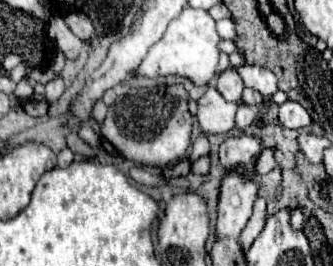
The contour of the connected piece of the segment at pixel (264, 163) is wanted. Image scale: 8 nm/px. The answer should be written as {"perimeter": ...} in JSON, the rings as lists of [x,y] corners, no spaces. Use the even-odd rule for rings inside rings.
{"perimeter":[[[263,150],[263,154],[261,154],[261,158],[257,160],[257,164],[255,164],[255,172],[259,172],[259,174],[269,174],[269,168],[275,168],[275,160],[273,160],[273,150]]]}

